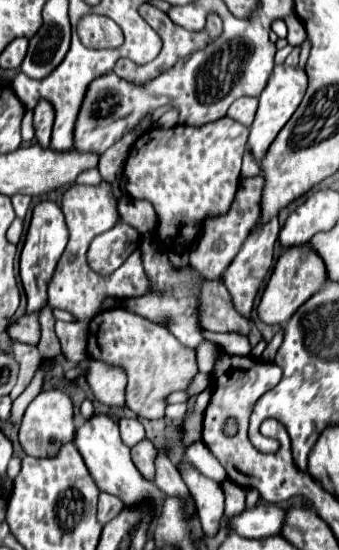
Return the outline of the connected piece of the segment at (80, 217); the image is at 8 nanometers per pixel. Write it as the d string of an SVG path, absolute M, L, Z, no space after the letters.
M101 183L97 187L85 187L85 185L73 185L71 189L65 191L61 199L61 209L65 215L65 223L69 227L69 243L65 247L65 253L61 255L55 273L49 283L49 305L59 307L69 311L77 321L89 323L99 311L101 303L107 297L115 299L129 299L129 297L139 297L149 289L145 271L143 271L143 261L141 261L141 251L135 251L127 257L127 261L113 273L113 275L99 275L93 273L93 269L87 265L87 249L89 243L103 233L105 227L117 225L117 199L111 197L109 193L109 183Z

